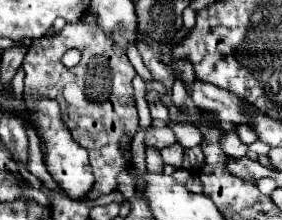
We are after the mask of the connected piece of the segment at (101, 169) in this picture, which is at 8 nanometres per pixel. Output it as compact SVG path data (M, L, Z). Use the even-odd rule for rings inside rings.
M67 23L63 31L55 35L45 35L31 43L23 59L25 69L25 103L33 113L35 101L51 99L61 107L61 117L71 131L73 139L87 149L89 163L93 167L95 183L87 195L89 201L95 201L101 195L109 195L117 189L117 175L131 167L127 159L127 151L121 147L121 137L133 137L139 119L133 99L131 79L135 77L135 69L131 67L127 57L121 57L113 45L109 45L109 37L101 33L97 25L85 23ZM67 49L81 49L81 63L75 67L65 67L61 57Z

